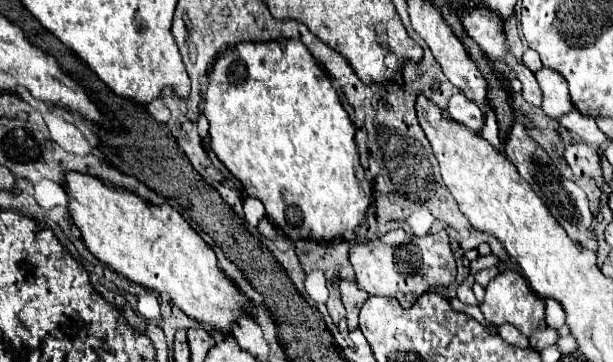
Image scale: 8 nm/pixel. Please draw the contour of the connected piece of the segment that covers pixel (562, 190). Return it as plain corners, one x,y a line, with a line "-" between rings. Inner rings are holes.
515,123
509,131
509,137
505,141
505,155
509,157
509,161
517,167
519,175
531,185
531,189
543,199
543,203
549,207
551,215
565,227
565,231
579,241
583,247
597,251
597,241
593,235
593,215
589,211
589,201
587,195
583,193
581,187
577,187
573,181
567,181
559,171
557,165
551,161
551,157
547,155
547,151
535,141
531,139
529,131
525,125

